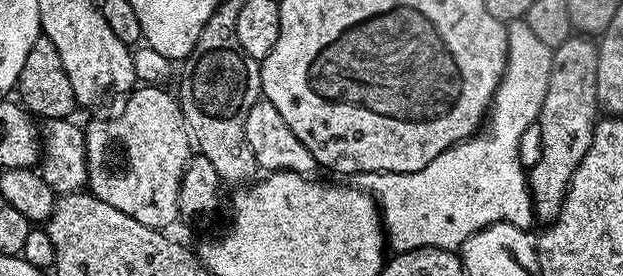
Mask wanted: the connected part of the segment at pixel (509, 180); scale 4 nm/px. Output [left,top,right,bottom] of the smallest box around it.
[353,19,552,254]

